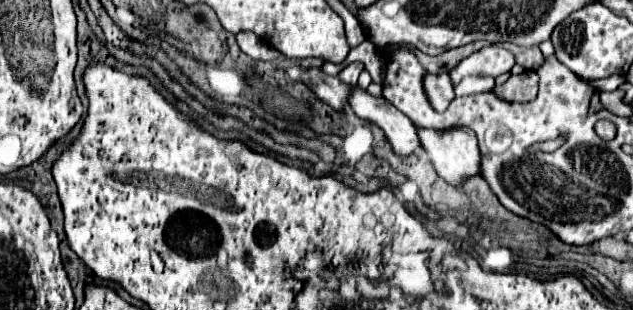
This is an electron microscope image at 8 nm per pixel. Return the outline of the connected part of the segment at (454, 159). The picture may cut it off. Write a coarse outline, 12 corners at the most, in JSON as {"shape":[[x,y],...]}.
{"shape":[[416,125],[434,171],[460,185],[478,175],[480,151],[470,127]]}

